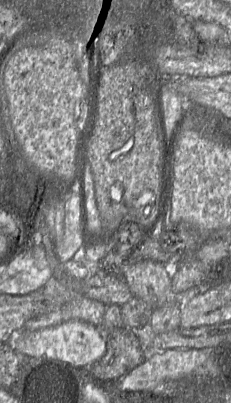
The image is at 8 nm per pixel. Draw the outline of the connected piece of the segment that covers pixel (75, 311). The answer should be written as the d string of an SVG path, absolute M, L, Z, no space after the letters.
M50 278L42 287L43 303L38 315L28 320L24 329L37 331L70 320L80 320L103 327L106 305L83 295L74 286Z

